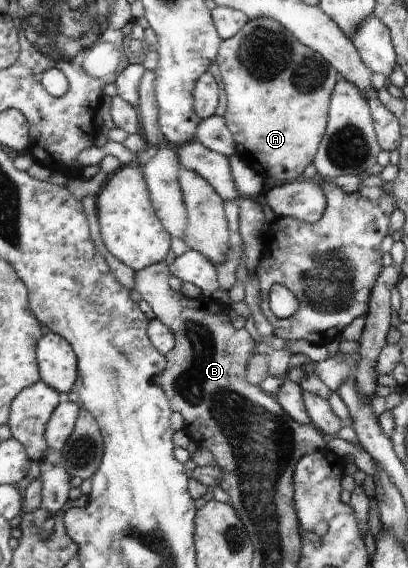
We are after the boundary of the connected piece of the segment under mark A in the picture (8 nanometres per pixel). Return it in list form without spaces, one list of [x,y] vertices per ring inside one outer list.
[[[268,17],[249,19],[234,37],[222,40],[216,61],[228,100],[224,119],[234,136],[234,155],[264,180],[272,179],[275,185],[303,178],[302,172],[316,159],[328,127],[329,104],[340,79],[337,70],[321,54],[298,41],[290,30]]]

